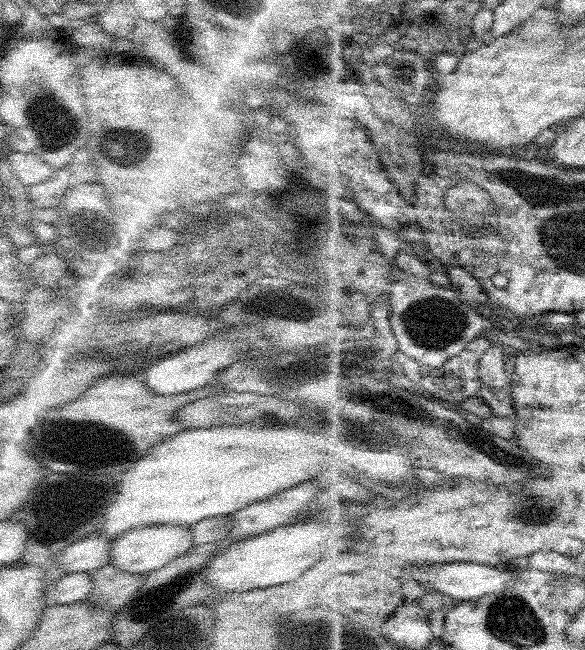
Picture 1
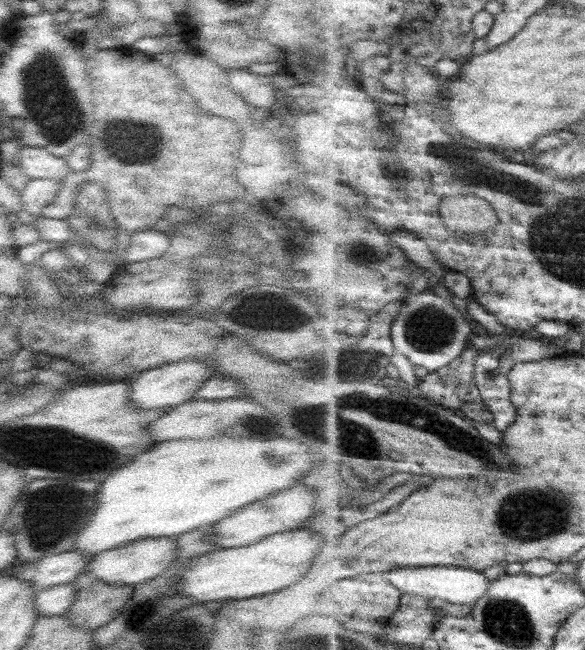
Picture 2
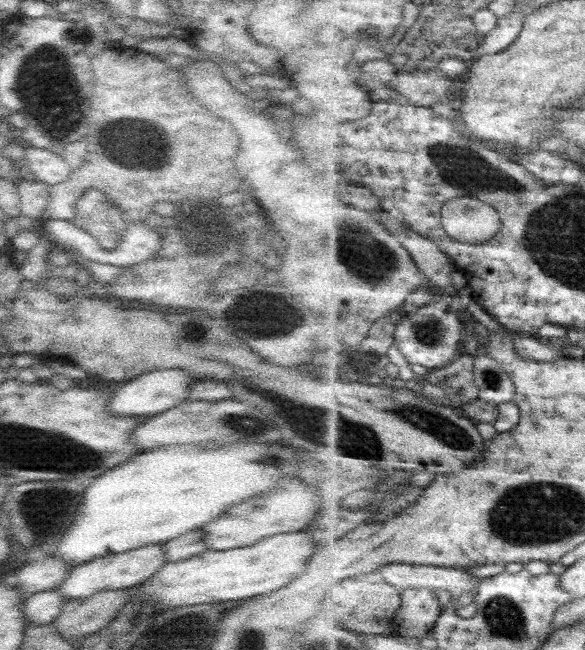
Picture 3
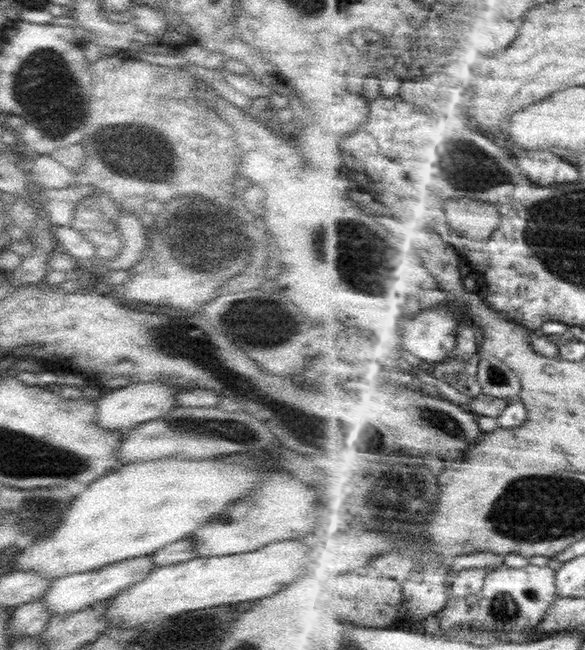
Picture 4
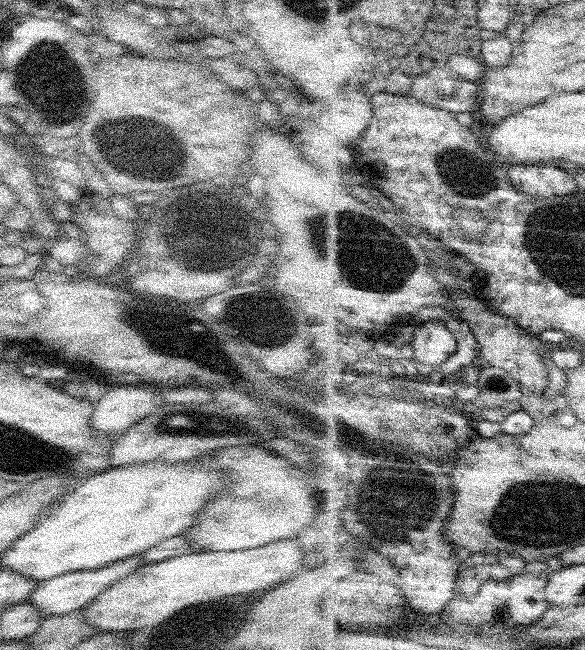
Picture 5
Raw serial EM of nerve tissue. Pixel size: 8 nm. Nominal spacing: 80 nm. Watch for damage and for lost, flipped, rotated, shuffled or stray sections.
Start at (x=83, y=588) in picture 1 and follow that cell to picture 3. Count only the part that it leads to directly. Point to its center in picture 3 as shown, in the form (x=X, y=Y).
(x=41, y=608)

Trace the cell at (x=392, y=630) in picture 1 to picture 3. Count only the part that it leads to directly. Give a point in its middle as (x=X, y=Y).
(x=420, y=611)

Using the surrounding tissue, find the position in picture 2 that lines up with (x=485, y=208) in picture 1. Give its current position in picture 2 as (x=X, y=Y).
(x=482, y=214)

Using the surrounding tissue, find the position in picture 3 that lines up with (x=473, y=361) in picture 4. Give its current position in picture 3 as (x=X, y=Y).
(x=471, y=366)

